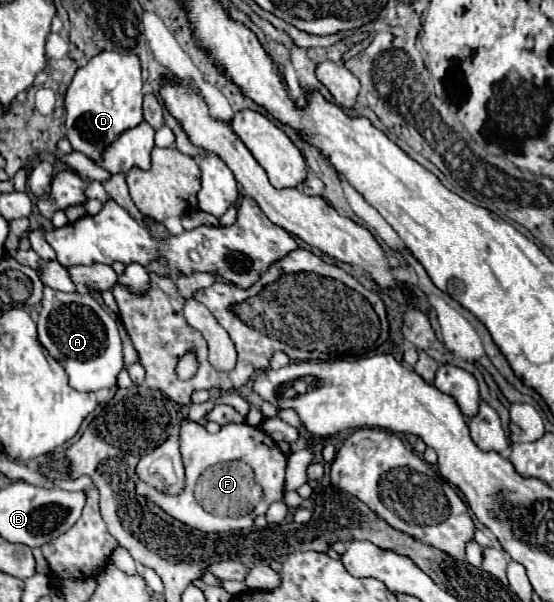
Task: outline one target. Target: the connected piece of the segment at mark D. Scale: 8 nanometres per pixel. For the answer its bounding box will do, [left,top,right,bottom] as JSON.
[65,52,143,162]

